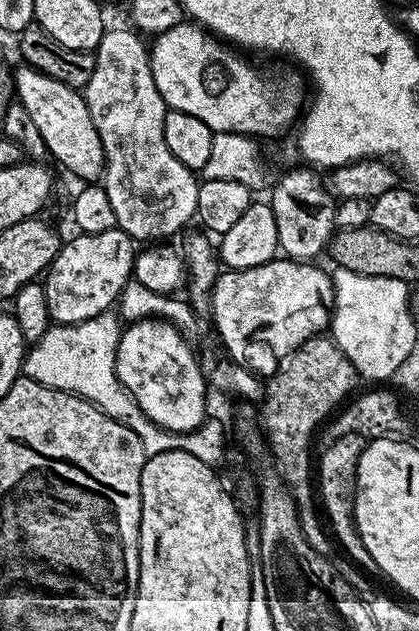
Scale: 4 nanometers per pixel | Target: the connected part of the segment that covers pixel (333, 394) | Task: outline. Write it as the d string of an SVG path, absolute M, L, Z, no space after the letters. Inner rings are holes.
M332 337L309 338L284 359L265 382L265 396L259 410L261 425L269 422L269 431L264 433L266 442L273 438L273 446L268 449L268 453L277 450L277 454L281 454L281 462L297 462L297 465L288 465L289 480L284 485L288 486L293 482L288 488L294 504L301 502L297 507L297 516L307 544L311 544L313 550L324 555L330 553L331 538L319 517L319 506L315 501L311 462L309 466L309 445L313 442L313 433L316 432L317 425L321 421L324 423L358 389L357 382L359 383L359 375L355 366L337 347ZM285 454L289 454L289 458L285 458Z

